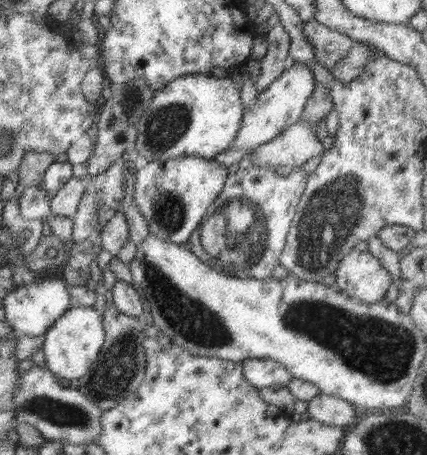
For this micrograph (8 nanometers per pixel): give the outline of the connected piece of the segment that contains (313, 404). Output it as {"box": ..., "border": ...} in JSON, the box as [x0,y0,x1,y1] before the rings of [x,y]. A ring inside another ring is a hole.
{"box":[307,393,359,429],"border":[[[318,393],[308,401],[307,412],[312,420],[348,429],[359,419],[352,405],[343,398]]]}

